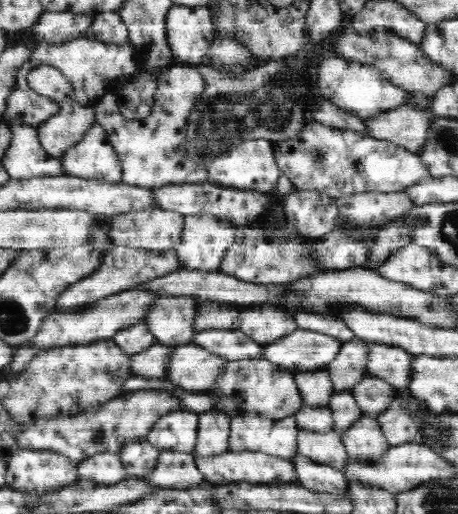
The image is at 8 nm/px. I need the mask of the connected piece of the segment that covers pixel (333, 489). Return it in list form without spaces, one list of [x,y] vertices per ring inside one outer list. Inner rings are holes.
[[[299,453],[290,460],[297,469],[300,484],[307,490],[333,496],[341,496],[348,492],[349,484],[347,484],[343,471],[331,465],[315,463]]]

